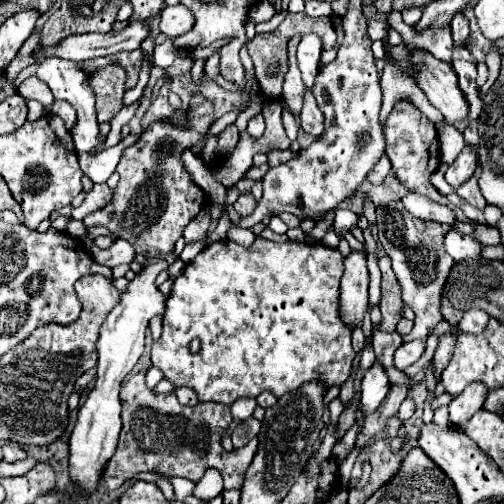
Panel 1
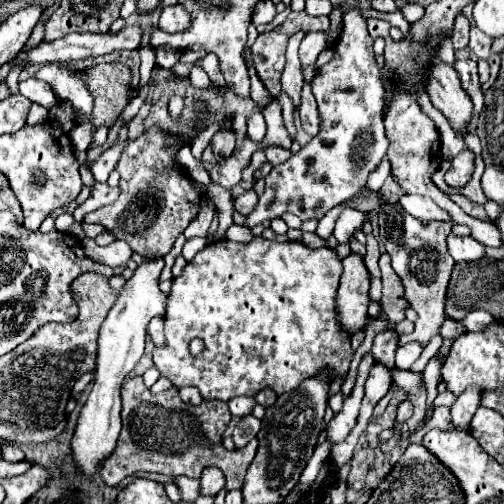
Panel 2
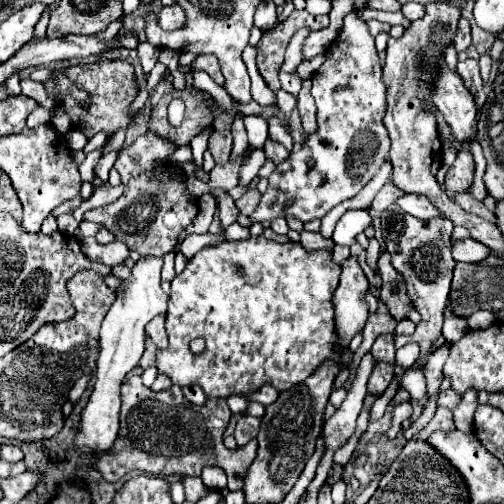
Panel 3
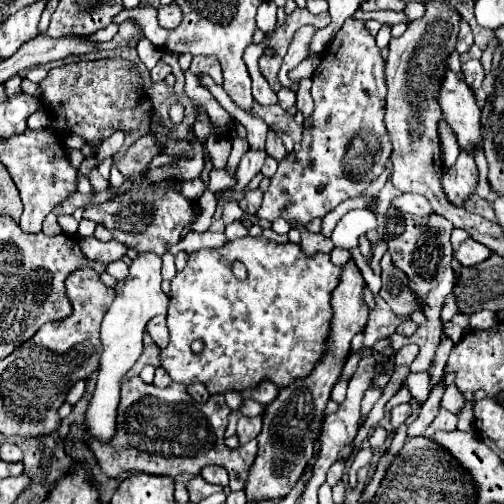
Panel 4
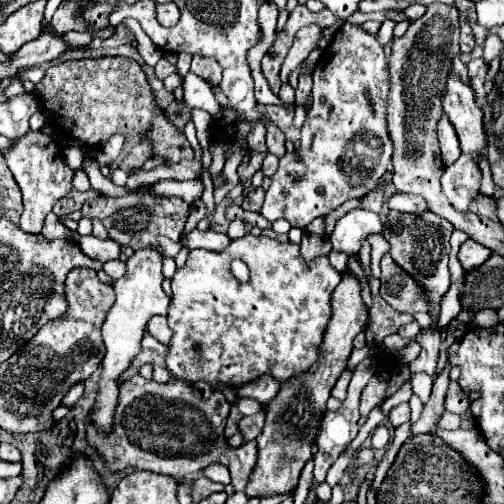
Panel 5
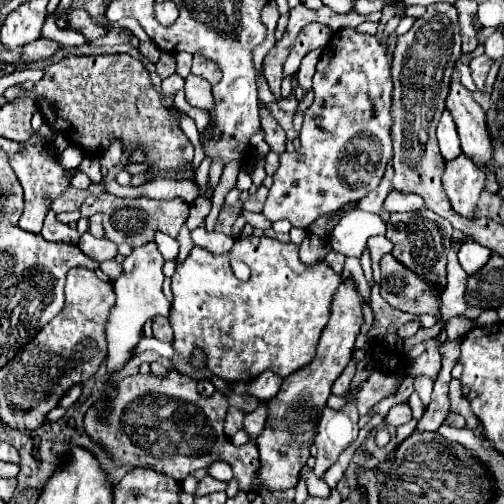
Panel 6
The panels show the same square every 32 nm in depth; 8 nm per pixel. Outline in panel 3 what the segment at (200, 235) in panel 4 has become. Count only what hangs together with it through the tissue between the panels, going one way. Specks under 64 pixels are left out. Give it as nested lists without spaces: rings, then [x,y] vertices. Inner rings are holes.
[[[206,232],[206,234],[188,234],[184,238],[184,242],[180,242],[178,248],[187,259],[190,259],[190,256],[194,256],[198,250],[202,250],[206,246],[216,246],[224,240],[226,238],[222,234],[210,234],[210,232]]]

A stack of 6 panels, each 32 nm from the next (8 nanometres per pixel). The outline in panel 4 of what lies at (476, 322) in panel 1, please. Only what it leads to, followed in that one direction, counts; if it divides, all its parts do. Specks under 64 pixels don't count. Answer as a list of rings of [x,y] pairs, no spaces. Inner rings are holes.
[[[482,310],[482,312],[476,312],[470,316],[472,328],[490,328],[496,322],[498,322],[498,316],[494,312],[488,312],[488,310]]]

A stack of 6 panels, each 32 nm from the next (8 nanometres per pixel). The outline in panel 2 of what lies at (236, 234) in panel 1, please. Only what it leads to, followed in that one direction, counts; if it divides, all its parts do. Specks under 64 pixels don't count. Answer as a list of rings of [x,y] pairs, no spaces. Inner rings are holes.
[[[232,224],[228,230],[226,230],[226,240],[234,240],[234,242],[250,242],[252,240],[252,234],[246,226],[238,226],[238,224]]]

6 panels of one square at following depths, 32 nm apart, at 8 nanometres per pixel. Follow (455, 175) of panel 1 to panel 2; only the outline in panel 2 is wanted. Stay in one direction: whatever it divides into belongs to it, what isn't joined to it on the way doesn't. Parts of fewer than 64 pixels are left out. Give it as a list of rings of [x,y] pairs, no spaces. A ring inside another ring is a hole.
[[[464,148],[452,160],[450,170],[446,172],[446,184],[450,188],[454,188],[454,190],[460,190],[460,188],[464,188],[470,182],[472,172],[474,172],[474,154],[468,148]]]

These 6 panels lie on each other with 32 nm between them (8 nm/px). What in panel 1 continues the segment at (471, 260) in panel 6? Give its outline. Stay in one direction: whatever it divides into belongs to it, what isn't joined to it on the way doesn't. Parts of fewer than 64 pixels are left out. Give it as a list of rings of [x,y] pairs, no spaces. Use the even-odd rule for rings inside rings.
[[[450,230],[446,234],[444,244],[446,244],[448,254],[456,262],[462,262],[462,260],[468,260],[468,258],[480,258],[480,254],[482,254],[482,244],[478,240],[474,240],[472,236],[456,234],[454,230]]]

